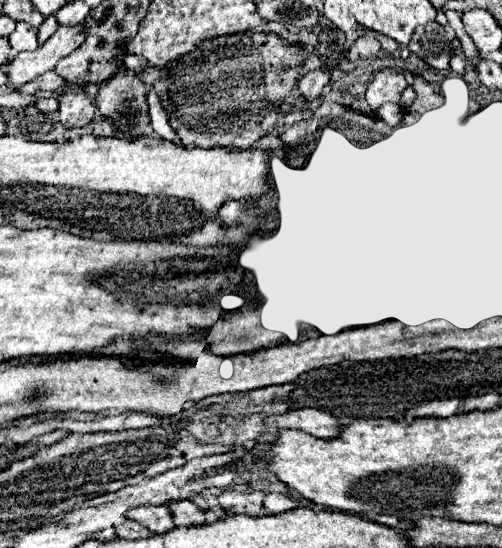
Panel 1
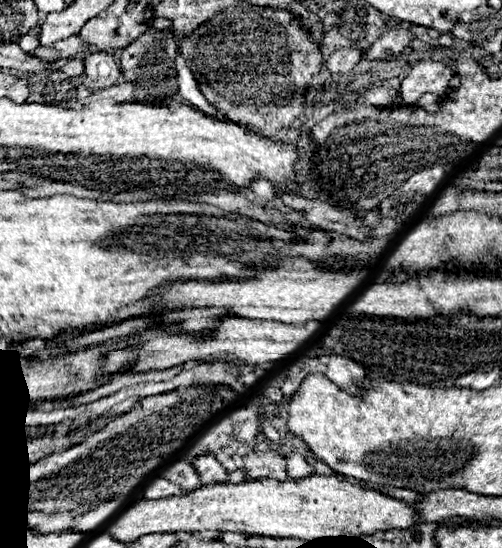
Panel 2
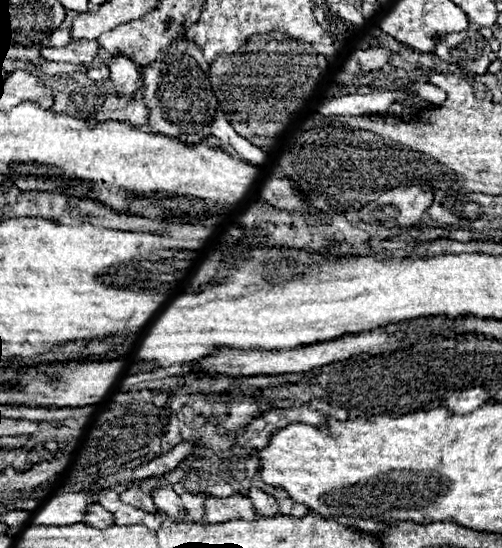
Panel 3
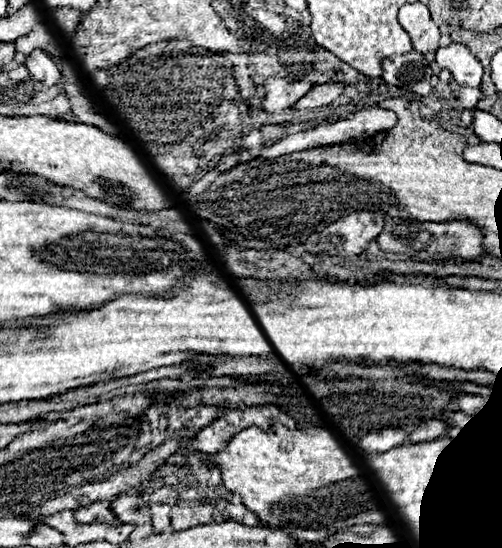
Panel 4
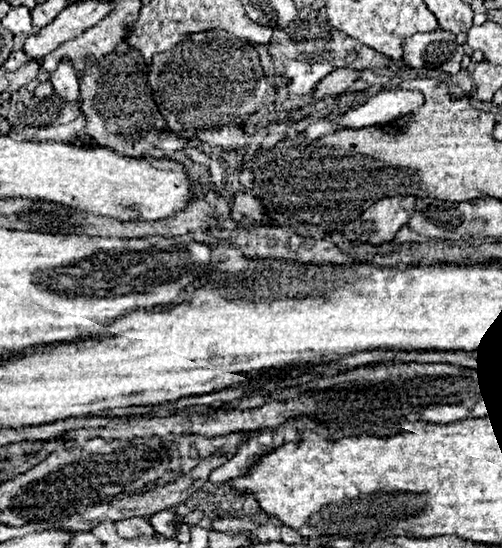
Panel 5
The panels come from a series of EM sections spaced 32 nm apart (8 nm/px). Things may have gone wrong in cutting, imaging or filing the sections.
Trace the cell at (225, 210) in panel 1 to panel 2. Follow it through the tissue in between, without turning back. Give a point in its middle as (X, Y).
(263, 189)

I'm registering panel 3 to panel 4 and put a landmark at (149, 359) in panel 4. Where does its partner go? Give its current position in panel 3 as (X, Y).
(172, 356)

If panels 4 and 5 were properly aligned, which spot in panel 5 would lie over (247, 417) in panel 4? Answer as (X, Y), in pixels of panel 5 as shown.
(281, 436)

